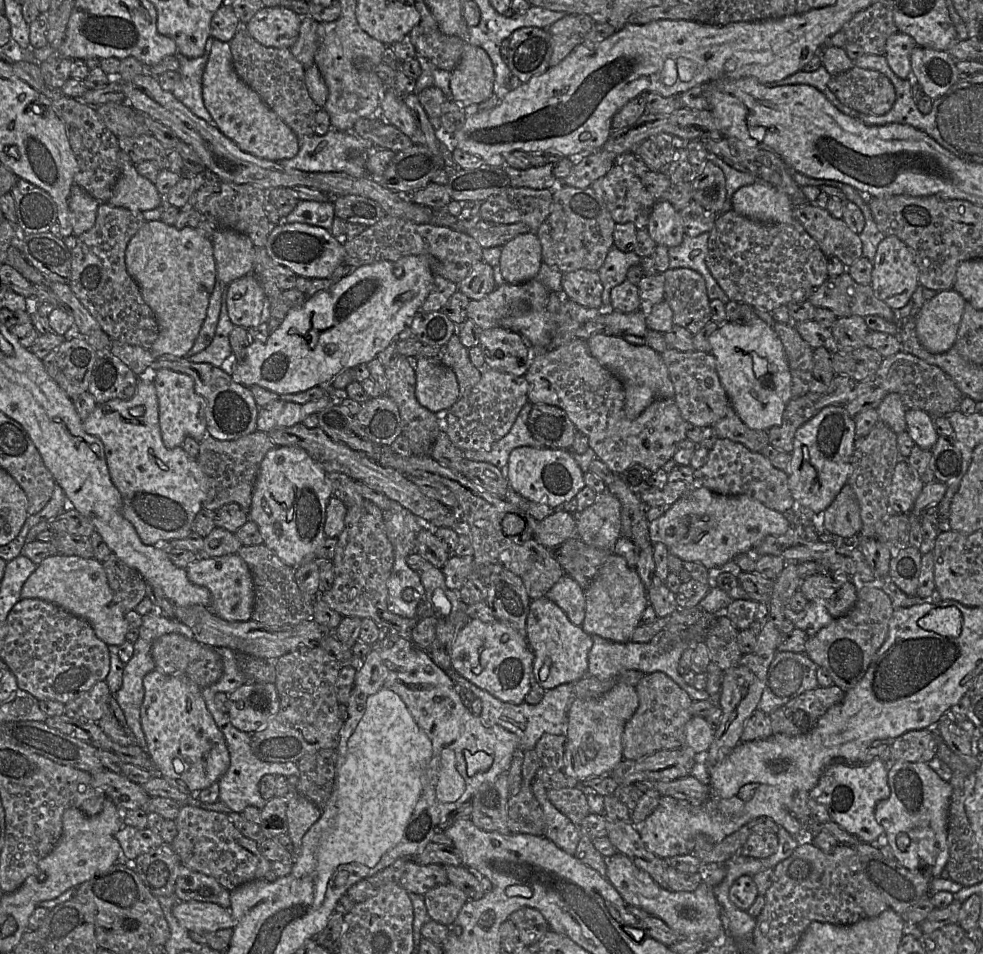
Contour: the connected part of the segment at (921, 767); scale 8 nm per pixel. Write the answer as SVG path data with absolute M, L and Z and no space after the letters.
M889 762L890 796L875 808L875 818L883 827L887 845L903 867L931 879L945 875L949 857L948 812L953 788L924 762Z

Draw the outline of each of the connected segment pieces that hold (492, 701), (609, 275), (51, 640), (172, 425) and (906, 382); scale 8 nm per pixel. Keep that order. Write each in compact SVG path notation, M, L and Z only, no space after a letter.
M449 668L445 672L454 682L455 686L468 689L482 701L482 711L479 717L483 722L498 725L518 737L520 751L533 750L543 735L564 735L567 713L572 701L575 699L575 683L561 684L553 689L546 690L543 699L538 704L530 705L524 702L514 705L503 702L487 691L473 685L453 668Z
M612 247L600 269L597 271L603 284L602 303L604 309L610 309L610 292L627 278L630 267L639 265L641 257L634 252L624 253Z
M20 599L7 617L7 634L1 659L14 674L18 687L38 701L52 700L67 704L89 690L95 683L105 681L110 670L108 645L94 633L91 625L59 606L41 599Z
M160 369L152 382L158 398L161 436L167 448L181 447L187 437L200 442L209 436L205 418L206 400L195 392L194 380L189 375L171 369Z
M902 350L885 358L870 377L858 382L843 407L851 417L868 409L877 410L882 400L890 393L901 395L908 409L923 410L931 416L947 416L958 409L964 397L955 382L943 370Z

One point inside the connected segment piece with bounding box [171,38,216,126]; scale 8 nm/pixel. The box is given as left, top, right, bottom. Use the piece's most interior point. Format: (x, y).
(188, 91)

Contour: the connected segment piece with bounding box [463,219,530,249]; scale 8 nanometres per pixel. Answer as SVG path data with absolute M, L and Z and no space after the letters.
M482 219L463 233L475 239L479 245L485 248L502 247L514 237L530 232L524 223L491 224Z

